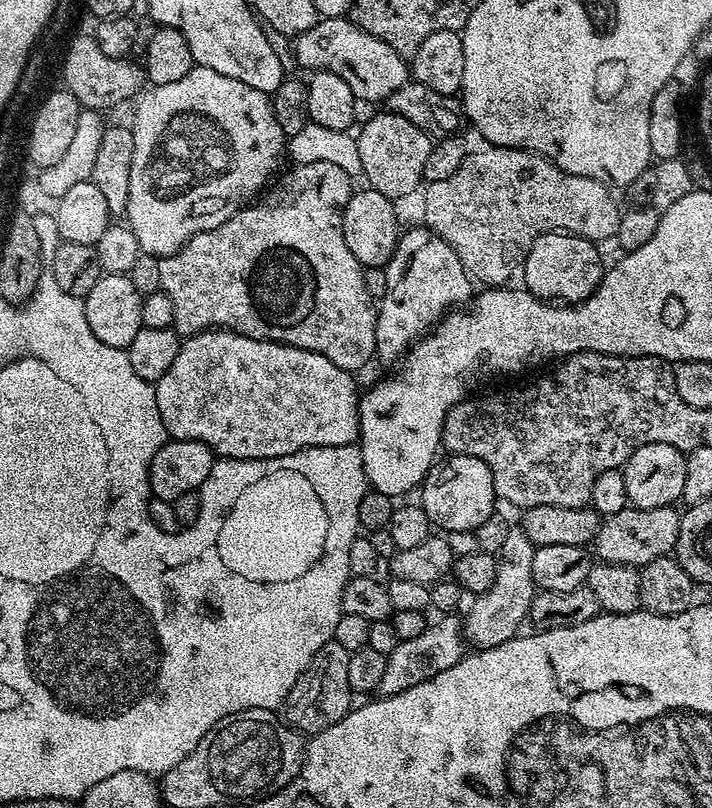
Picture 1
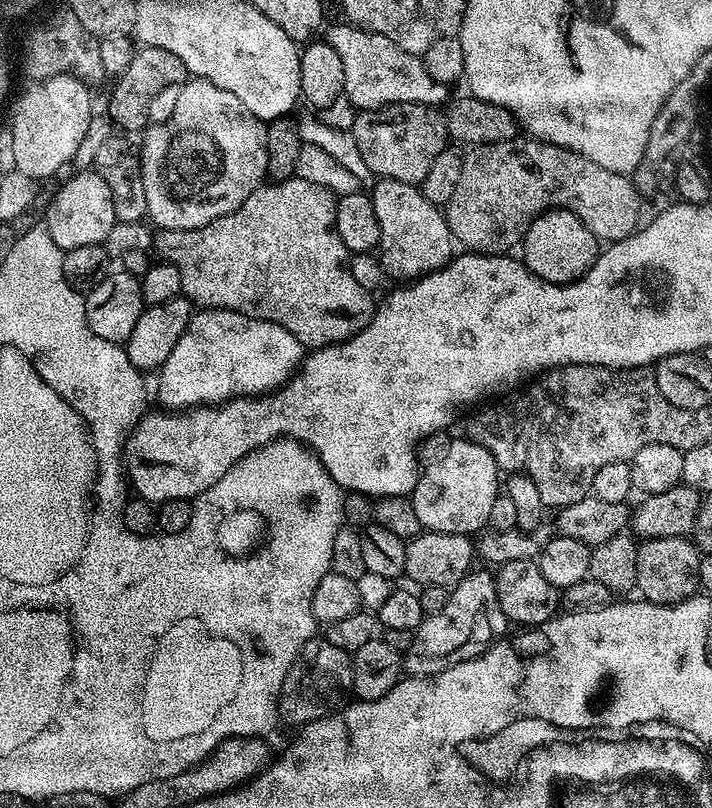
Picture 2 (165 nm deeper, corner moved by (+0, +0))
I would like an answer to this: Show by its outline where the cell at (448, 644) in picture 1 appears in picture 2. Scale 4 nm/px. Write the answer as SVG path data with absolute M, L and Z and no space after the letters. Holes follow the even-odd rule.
M469 571L467 576L462 577L459 584L449 591L446 606L442 606L442 610L438 610L438 614L425 616L420 627L416 629L410 650L403 653L402 656L402 668L408 676L436 676L442 670L446 670L458 662L466 662L470 658L481 656L493 642L501 639L507 633L504 631L510 628L510 621L505 618L502 606L498 606L498 594L493 573L476 571Z

